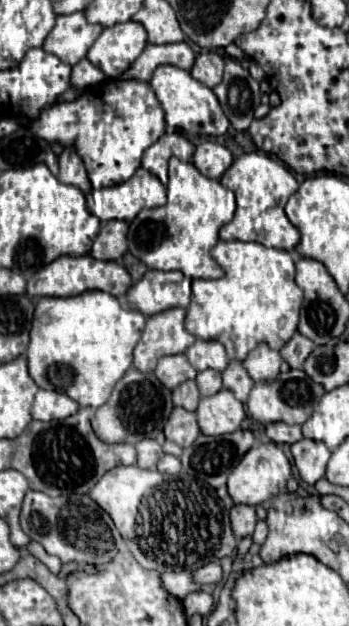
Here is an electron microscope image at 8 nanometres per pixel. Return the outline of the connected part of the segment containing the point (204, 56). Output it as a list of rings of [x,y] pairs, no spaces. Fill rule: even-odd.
[[[201,52],[195,58],[191,76],[209,88],[217,86],[223,78],[223,58],[217,52]]]

